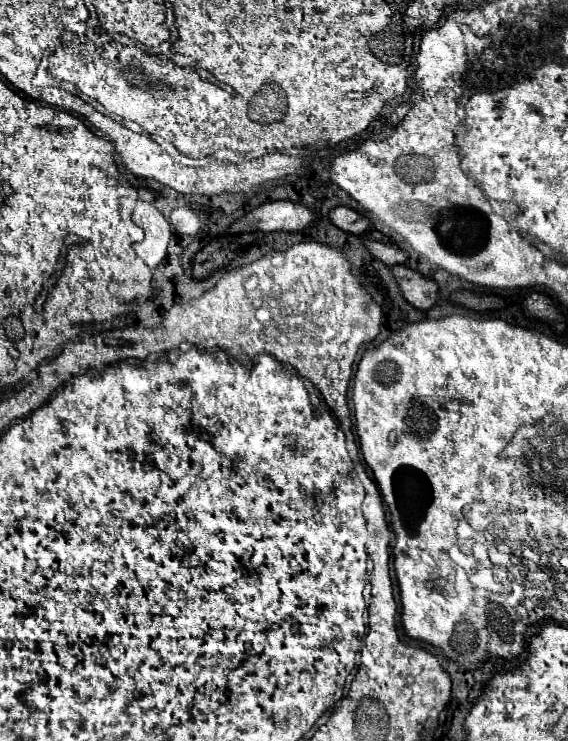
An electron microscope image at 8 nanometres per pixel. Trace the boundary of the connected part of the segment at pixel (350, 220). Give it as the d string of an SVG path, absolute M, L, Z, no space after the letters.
M336 207L336 209L332 209L330 211L330 221L338 229L342 229L346 233L354 233L354 235L364 233L368 229L368 225L370 225L366 217L362 217L360 213L356 213L350 207Z

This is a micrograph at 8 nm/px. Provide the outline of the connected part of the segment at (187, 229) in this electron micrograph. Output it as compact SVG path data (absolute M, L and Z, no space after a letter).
M176 207L168 221L174 225L174 229L182 235L196 235L200 231L200 219L198 213L192 207Z

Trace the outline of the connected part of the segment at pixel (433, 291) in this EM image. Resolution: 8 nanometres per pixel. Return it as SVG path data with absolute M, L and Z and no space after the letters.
M394 265L392 267L394 279L400 285L400 291L404 295L404 299L414 305L420 311L428 311L438 297L438 287L434 281L424 279L420 273L404 267L404 265Z

